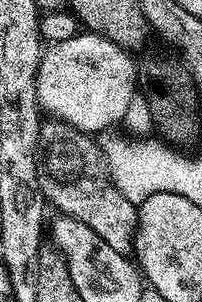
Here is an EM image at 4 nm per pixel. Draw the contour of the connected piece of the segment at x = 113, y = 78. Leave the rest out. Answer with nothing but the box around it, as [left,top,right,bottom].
[37,32,139,135]

